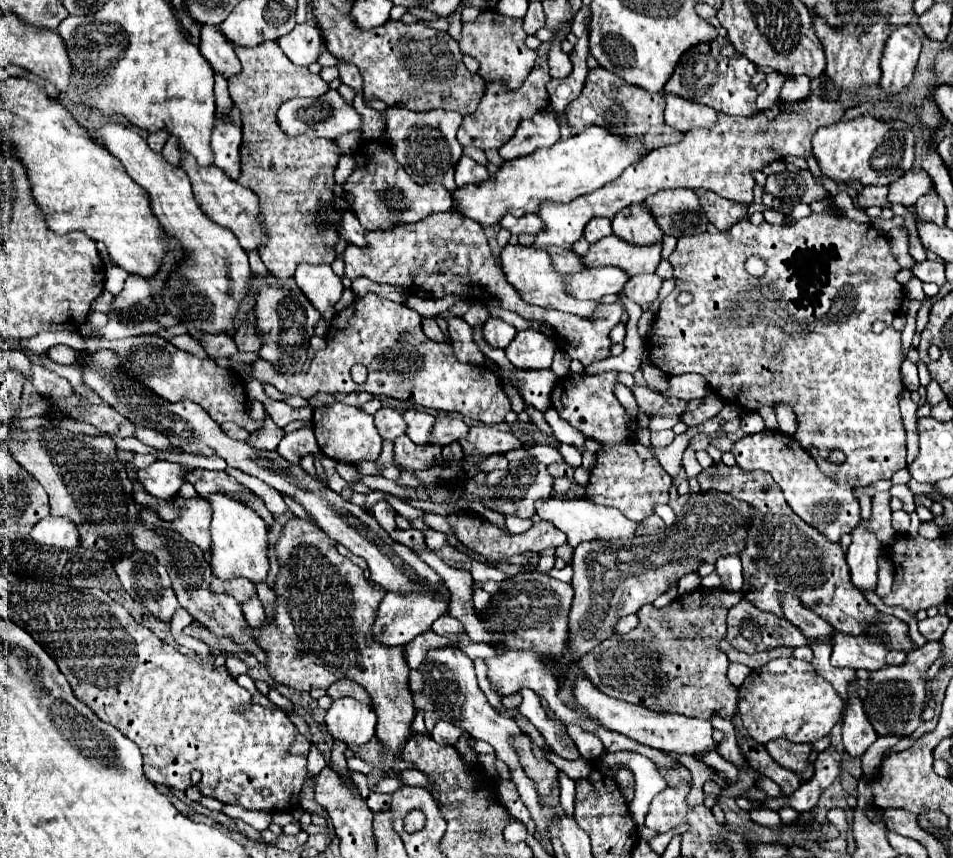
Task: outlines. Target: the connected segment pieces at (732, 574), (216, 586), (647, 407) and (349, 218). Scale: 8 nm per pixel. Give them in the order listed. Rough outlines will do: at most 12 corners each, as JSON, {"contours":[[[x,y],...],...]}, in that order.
{"contours":[[[722,555],[716,571],[722,589],[742,589],[742,565],[738,555]],[[212,579],[212,591],[228,593],[246,603],[256,587],[246,579]],[[632,387],[640,413],[652,417],[668,401],[658,391]],[[352,211],[342,213],[338,235],[364,247],[364,229]]]}

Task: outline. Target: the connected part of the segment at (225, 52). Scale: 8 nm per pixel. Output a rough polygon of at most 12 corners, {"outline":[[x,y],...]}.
{"outline":[[204,25],[200,55],[232,79],[242,65],[216,25]]}

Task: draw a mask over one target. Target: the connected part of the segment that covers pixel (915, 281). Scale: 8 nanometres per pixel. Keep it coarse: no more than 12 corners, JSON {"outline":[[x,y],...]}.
{"outline":[[913,276],[907,284],[906,299],[925,298],[922,282]]}

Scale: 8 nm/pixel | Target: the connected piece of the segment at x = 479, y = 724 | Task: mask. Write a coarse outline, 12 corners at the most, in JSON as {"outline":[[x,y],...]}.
{"outline":[[454,647],[432,649],[418,667],[440,719],[496,749],[536,831],[552,811],[518,765],[520,727],[494,711],[474,663]]}

